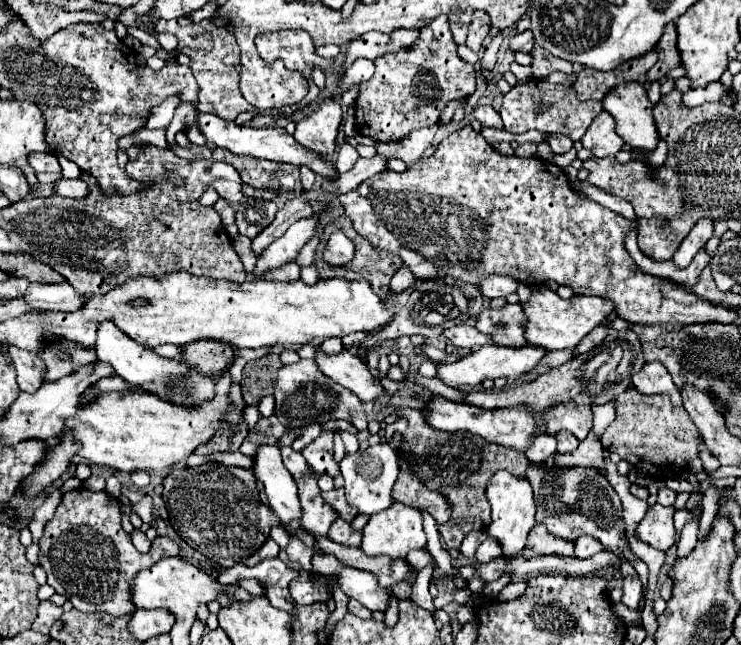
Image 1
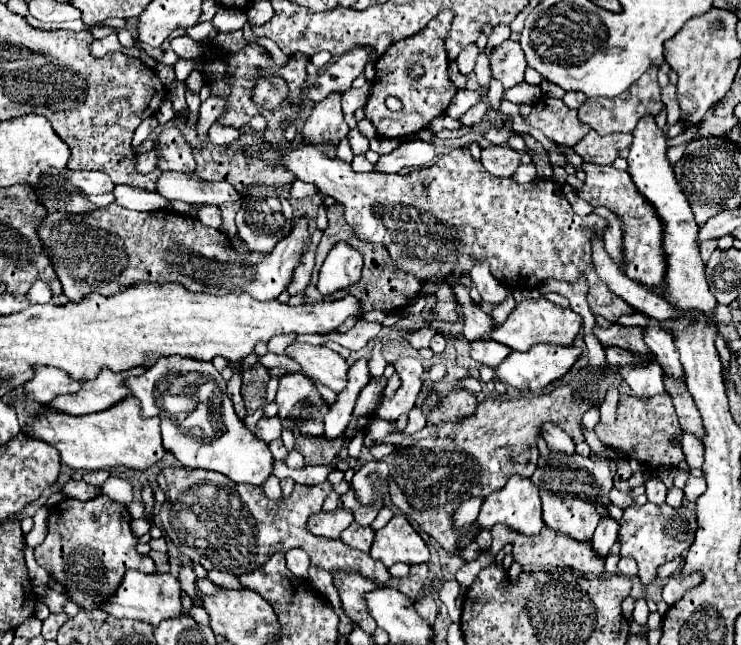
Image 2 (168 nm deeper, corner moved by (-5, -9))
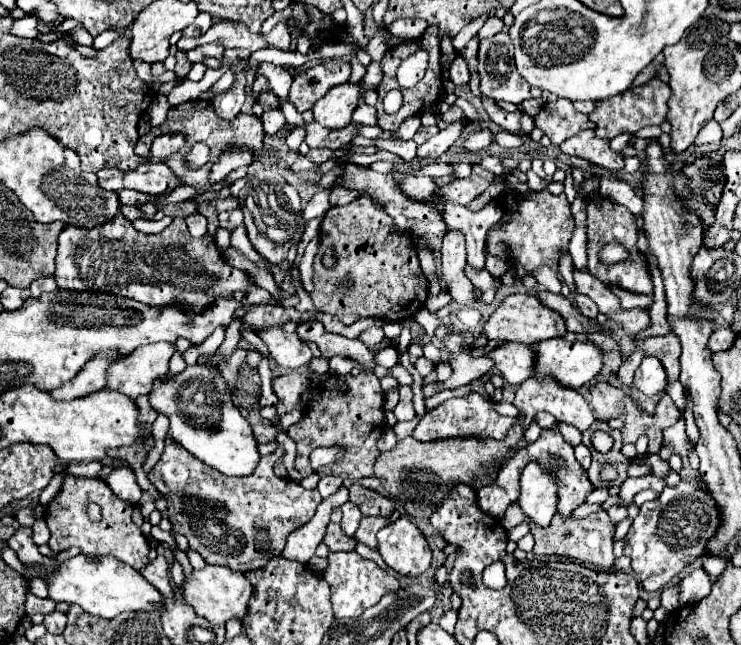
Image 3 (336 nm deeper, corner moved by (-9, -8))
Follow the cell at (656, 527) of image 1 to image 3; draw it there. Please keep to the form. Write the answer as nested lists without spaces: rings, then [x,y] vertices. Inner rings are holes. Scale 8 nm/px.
[[[678,483],[678,487],[666,487],[658,499],[648,501],[640,507],[638,517],[632,521],[632,527],[626,535],[624,541],[624,555],[628,555],[632,559],[632,569],[634,573],[640,577],[642,587],[648,593],[654,593],[658,589],[662,589],[664,585],[672,583],[672,579],[676,575],[682,573],[682,569],[694,561],[696,557],[700,557],[702,553],[706,553],[706,539],[710,539],[710,535],[714,535],[714,527],[718,527],[718,509],[714,507],[714,501],[710,501],[710,495],[704,487],[696,487],[692,483]]]

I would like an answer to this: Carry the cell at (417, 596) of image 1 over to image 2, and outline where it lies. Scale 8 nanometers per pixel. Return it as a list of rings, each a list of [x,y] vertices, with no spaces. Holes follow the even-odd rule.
[[[396,514],[384,528],[376,532],[370,556],[380,560],[386,568],[396,562],[412,566],[430,560],[428,546],[402,514]]]

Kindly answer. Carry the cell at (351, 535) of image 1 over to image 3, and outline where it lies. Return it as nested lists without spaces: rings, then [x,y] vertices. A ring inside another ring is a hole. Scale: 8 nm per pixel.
[[[362,517],[360,527],[354,533],[354,539],[358,543],[364,543],[370,549],[376,549],[376,533],[386,527],[390,521],[386,517]]]

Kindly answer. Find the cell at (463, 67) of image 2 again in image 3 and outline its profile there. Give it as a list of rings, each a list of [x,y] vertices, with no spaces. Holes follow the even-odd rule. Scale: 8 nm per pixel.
[[[458,57],[452,67],[450,67],[450,79],[456,83],[456,85],[468,85],[470,81],[470,71],[468,71],[468,63],[464,57]]]

